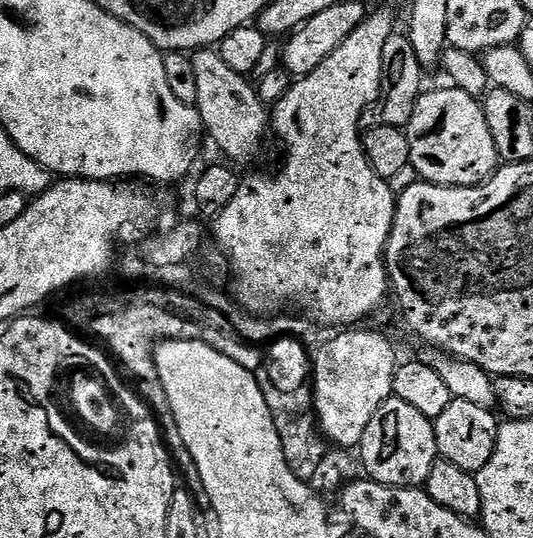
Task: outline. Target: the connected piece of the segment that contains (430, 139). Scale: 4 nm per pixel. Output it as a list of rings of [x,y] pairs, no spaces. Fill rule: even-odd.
[[[445,86],[446,88],[438,88],[435,92],[430,90],[423,91],[416,102],[416,110],[412,110],[412,118],[406,124],[404,129],[408,138],[408,150],[410,151],[410,168],[413,171],[418,171],[423,181],[428,184],[439,184],[440,186],[472,186],[473,184],[481,184],[483,180],[487,180],[494,172],[494,169],[499,167],[500,161],[498,151],[496,150],[496,142],[492,142],[492,130],[488,130],[488,118],[484,114],[479,97],[472,94],[464,94],[464,90],[453,86]]]

